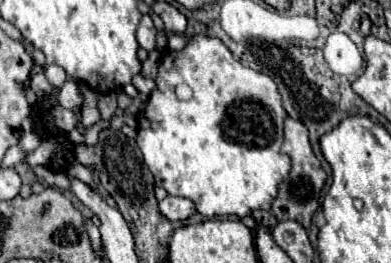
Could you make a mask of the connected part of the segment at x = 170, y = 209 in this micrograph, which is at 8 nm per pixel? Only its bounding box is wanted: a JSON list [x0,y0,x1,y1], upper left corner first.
[159,196,195,222]

